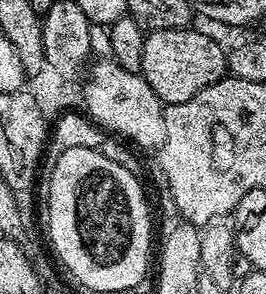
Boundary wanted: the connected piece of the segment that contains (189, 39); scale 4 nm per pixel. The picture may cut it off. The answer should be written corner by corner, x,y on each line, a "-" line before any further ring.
193,29
150,31
147,34
145,52
141,56
141,73
149,88
153,88
167,106
197,96
201,88
227,74
227,50
219,47
217,39

